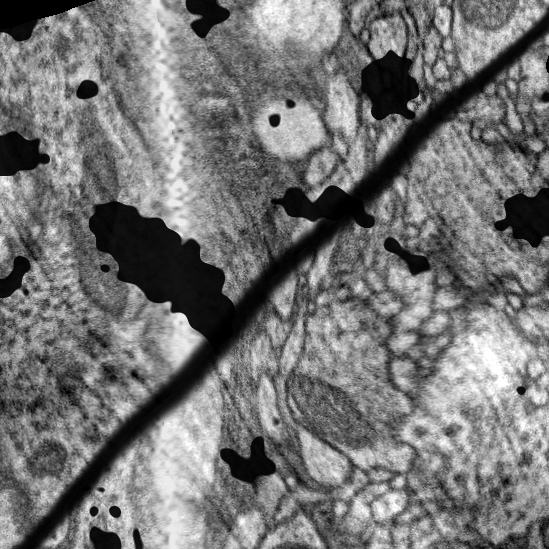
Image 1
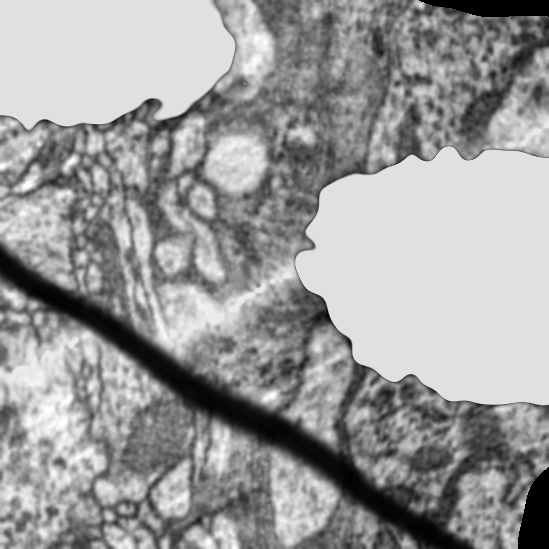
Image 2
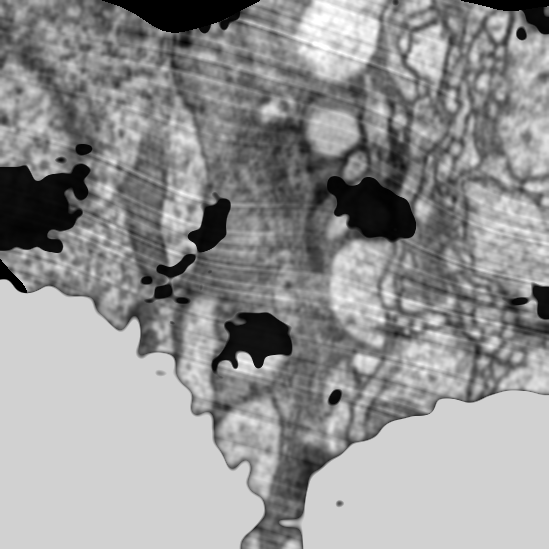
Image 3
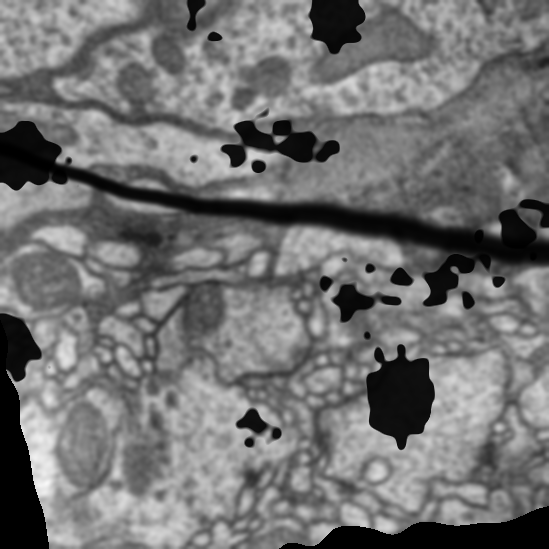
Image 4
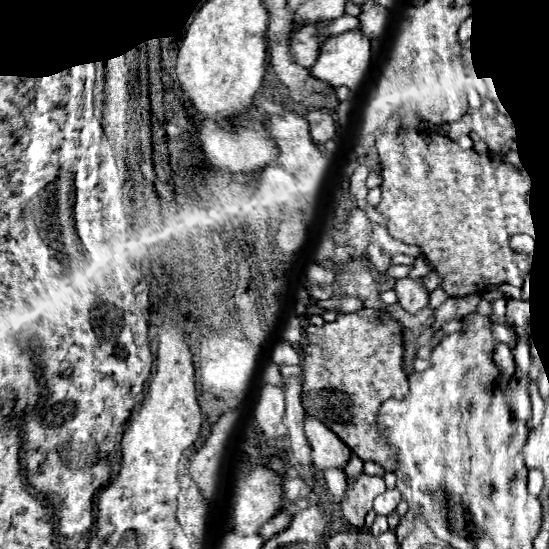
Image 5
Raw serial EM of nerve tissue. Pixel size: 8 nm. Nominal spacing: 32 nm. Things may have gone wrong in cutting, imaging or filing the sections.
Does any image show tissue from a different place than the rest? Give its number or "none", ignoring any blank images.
none

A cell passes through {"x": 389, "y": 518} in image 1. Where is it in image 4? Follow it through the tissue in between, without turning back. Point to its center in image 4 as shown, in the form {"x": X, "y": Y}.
{"x": 122, "y": 358}

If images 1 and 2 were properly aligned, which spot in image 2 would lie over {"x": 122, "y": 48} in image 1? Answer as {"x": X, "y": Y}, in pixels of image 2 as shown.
{"x": 378, "y": 35}

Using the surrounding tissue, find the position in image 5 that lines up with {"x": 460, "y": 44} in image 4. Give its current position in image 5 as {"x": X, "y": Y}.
{"x": 74, "y": 137}

